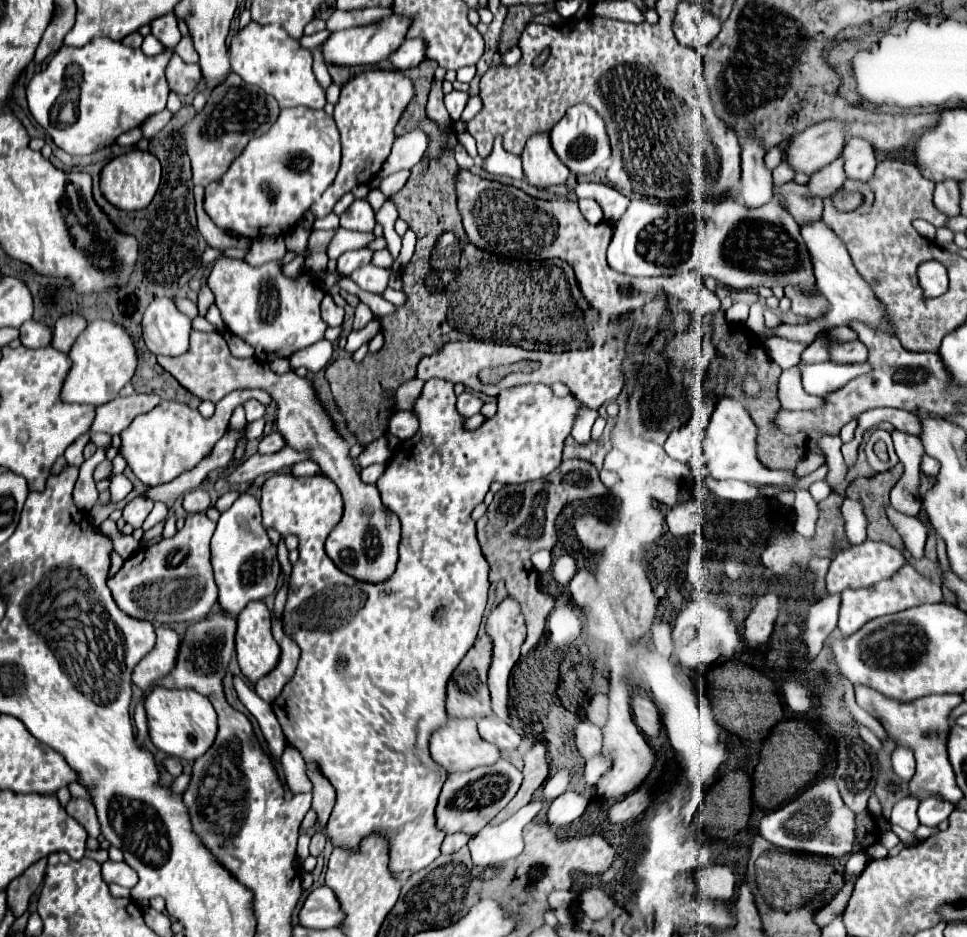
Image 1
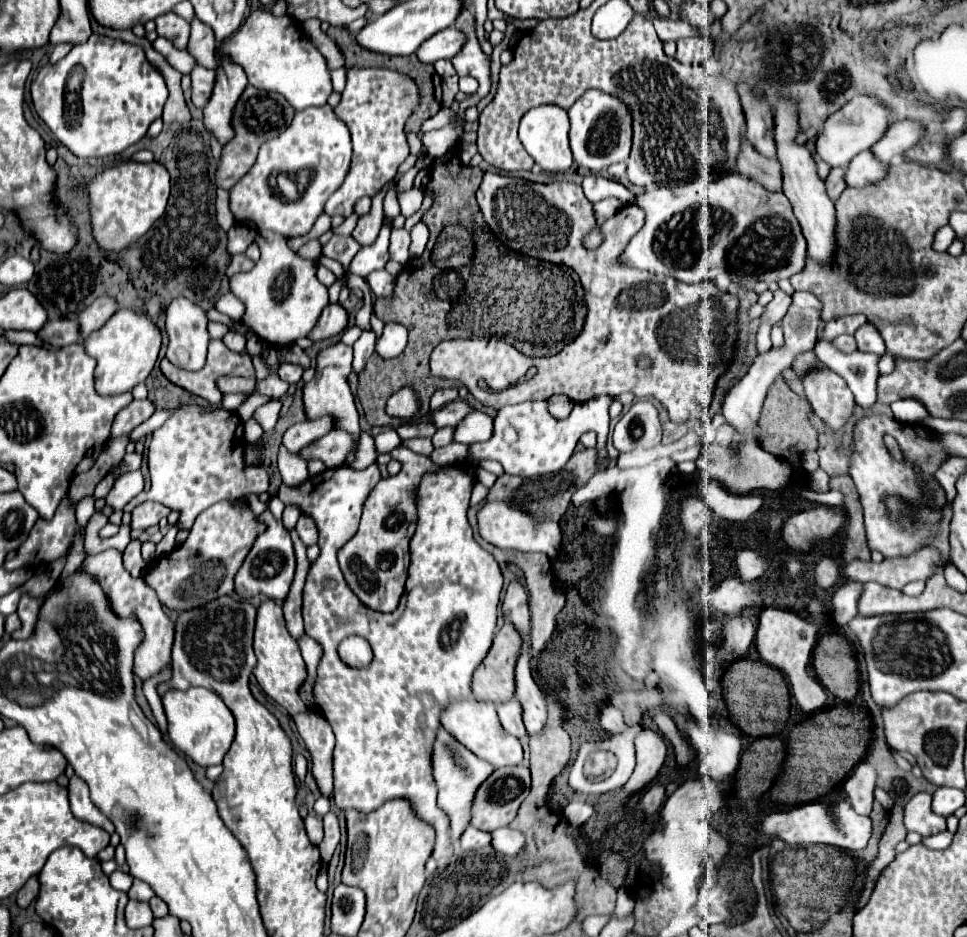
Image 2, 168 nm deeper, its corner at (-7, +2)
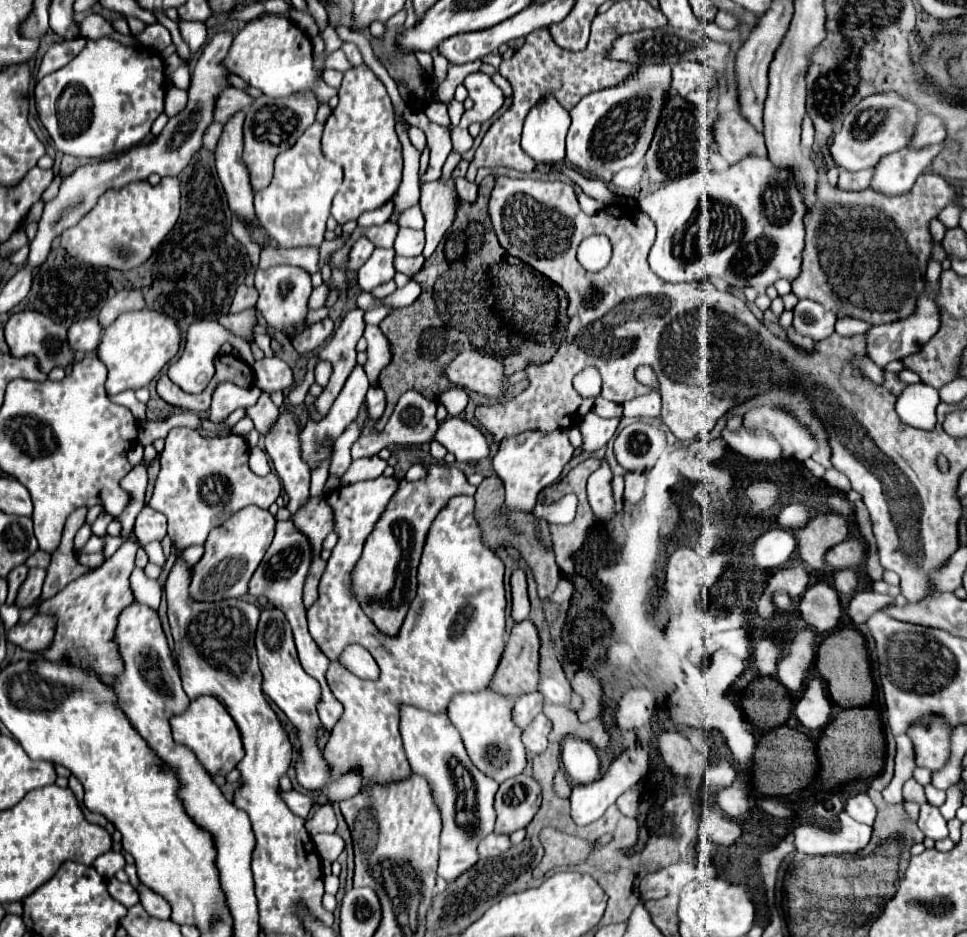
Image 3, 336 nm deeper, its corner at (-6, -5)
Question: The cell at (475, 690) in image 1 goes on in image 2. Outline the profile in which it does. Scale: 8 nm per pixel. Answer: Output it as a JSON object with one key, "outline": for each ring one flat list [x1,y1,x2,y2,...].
{"outline":[[511,622,495,634,493,646,473,676,473,696,483,702,507,702,515,694,515,660,521,636]]}

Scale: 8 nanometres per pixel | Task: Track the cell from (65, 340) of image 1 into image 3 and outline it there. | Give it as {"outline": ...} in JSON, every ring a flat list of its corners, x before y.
{"outline":[[124,289,118,291,98,313,98,323,102,329,106,329,108,325,112,325,122,313,126,311,136,311,136,309,144,309,144,297,140,291,136,289]]}

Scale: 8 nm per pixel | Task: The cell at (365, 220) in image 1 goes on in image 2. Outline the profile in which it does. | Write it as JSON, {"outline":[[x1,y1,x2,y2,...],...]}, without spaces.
{"outline":[[394,181,389,182,383,187,383,192,377,194,373,198,373,206,371,206,371,212,361,216,355,230,353,230,353,238,361,244,361,246,369,246,375,242,377,234,379,234,379,228,381,228,381,222,383,222,383,196,392,187]]}

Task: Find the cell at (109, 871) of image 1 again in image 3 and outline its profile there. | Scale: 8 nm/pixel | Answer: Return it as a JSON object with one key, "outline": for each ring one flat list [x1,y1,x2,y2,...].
{"outline":[[110,879,108,891,114,899,118,899,126,907,132,907,134,903,138,903,138,893,130,887,130,883,120,883,118,879]]}

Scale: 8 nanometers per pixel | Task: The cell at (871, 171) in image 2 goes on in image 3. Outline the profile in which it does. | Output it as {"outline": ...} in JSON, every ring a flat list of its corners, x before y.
{"outline":[[934,145,926,149,900,149,884,155,874,167,870,189,882,195,902,195,910,191,916,177,930,167,930,161,940,149,942,145]]}

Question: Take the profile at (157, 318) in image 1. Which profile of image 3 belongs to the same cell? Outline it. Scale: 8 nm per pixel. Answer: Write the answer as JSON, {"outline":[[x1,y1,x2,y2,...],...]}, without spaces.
{"outline":[[196,319,194,323,188,325,188,333,186,333,186,343,184,343,184,351,178,357,178,361,174,365,168,367,168,377,182,387,186,393,198,393,204,391,204,387,208,385,208,381,214,375,214,357,220,351,220,345,224,342,229,342,238,349,239,357,248,365,252,366,255,362,250,345,242,338,232,335,230,331,226,331,220,323,212,321,212,319]]}

